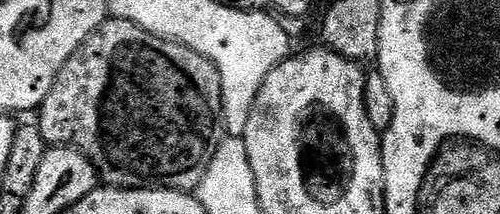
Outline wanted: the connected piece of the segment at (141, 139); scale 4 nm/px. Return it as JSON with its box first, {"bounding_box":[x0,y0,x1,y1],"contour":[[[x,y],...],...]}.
{"bounding_box":[39,17,226,192],"contour":[[[110,17],[93,33],[83,45],[63,64],[51,92],[46,96],[44,104],[39,107],[39,125],[41,134],[46,143],[53,146],[72,146],[80,150],[86,158],[90,159],[102,183],[110,186],[120,186],[122,190],[183,190],[186,192],[196,191],[204,178],[205,170],[211,164],[219,144],[226,137],[225,113],[223,112],[223,88],[221,77],[211,60],[191,48],[187,48],[178,42],[172,42],[166,38],[155,36],[143,28],[139,28],[133,22],[122,18]]]}

